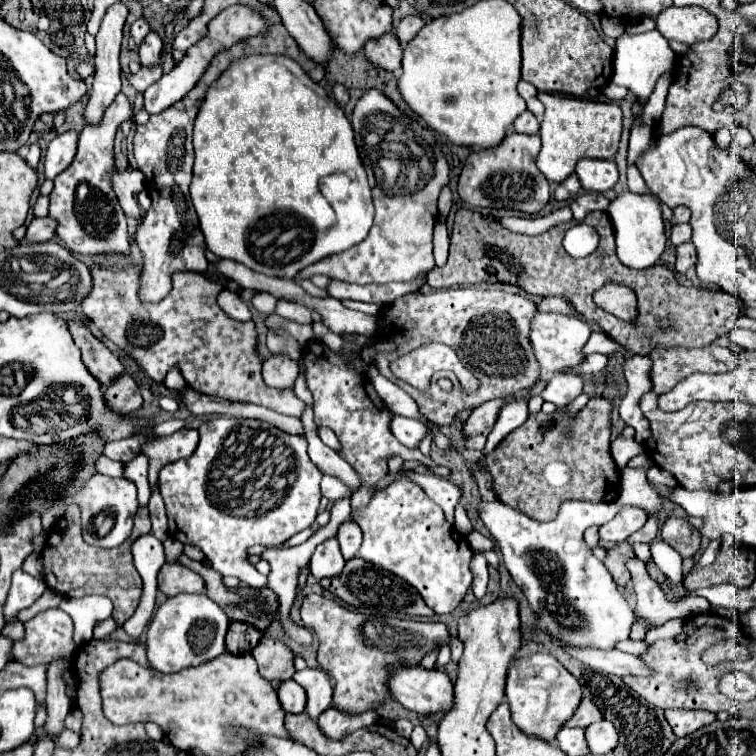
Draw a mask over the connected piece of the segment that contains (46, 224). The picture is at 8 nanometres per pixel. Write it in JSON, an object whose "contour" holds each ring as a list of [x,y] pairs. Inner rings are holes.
{"contour":[[[51,216],[35,218],[27,228],[27,240],[47,242],[47,240],[51,240],[55,236],[55,228],[57,228],[57,222]]]}

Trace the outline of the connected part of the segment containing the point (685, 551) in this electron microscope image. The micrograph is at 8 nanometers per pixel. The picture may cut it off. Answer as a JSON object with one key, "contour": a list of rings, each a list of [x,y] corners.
{"contour":[[[667,518],[661,526],[661,538],[682,558],[690,558],[699,550],[699,530],[685,518]]]}

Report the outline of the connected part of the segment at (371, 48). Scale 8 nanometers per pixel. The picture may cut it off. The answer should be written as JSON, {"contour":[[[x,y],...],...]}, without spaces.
{"contour":[[[387,32],[385,36],[381,36],[381,40],[371,40],[369,44],[365,44],[365,54],[379,68],[395,72],[401,68],[403,46],[393,32]]]}

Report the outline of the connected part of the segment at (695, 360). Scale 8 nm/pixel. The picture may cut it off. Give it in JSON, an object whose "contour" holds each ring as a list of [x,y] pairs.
{"contour":[[[705,346],[705,348],[653,348],[653,392],[665,394],[675,388],[677,382],[693,372],[723,374],[735,368],[735,354],[729,348]]]}

